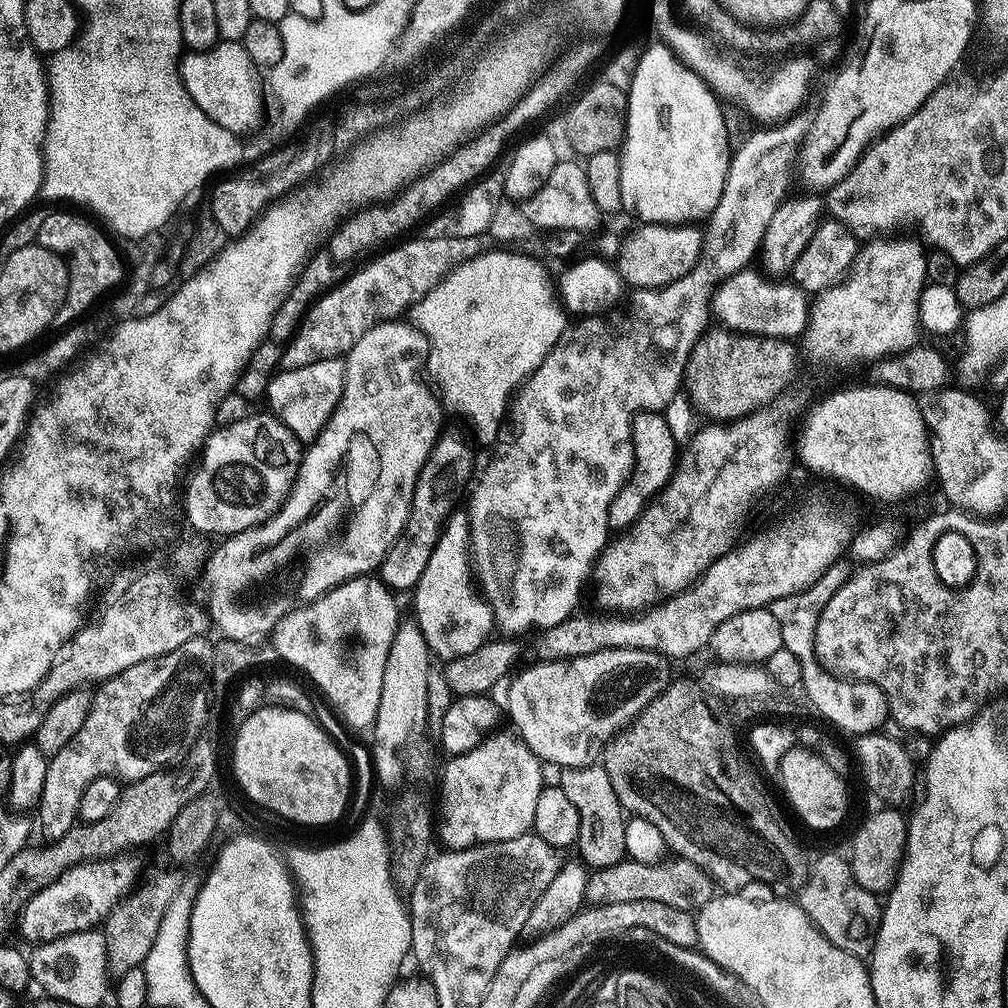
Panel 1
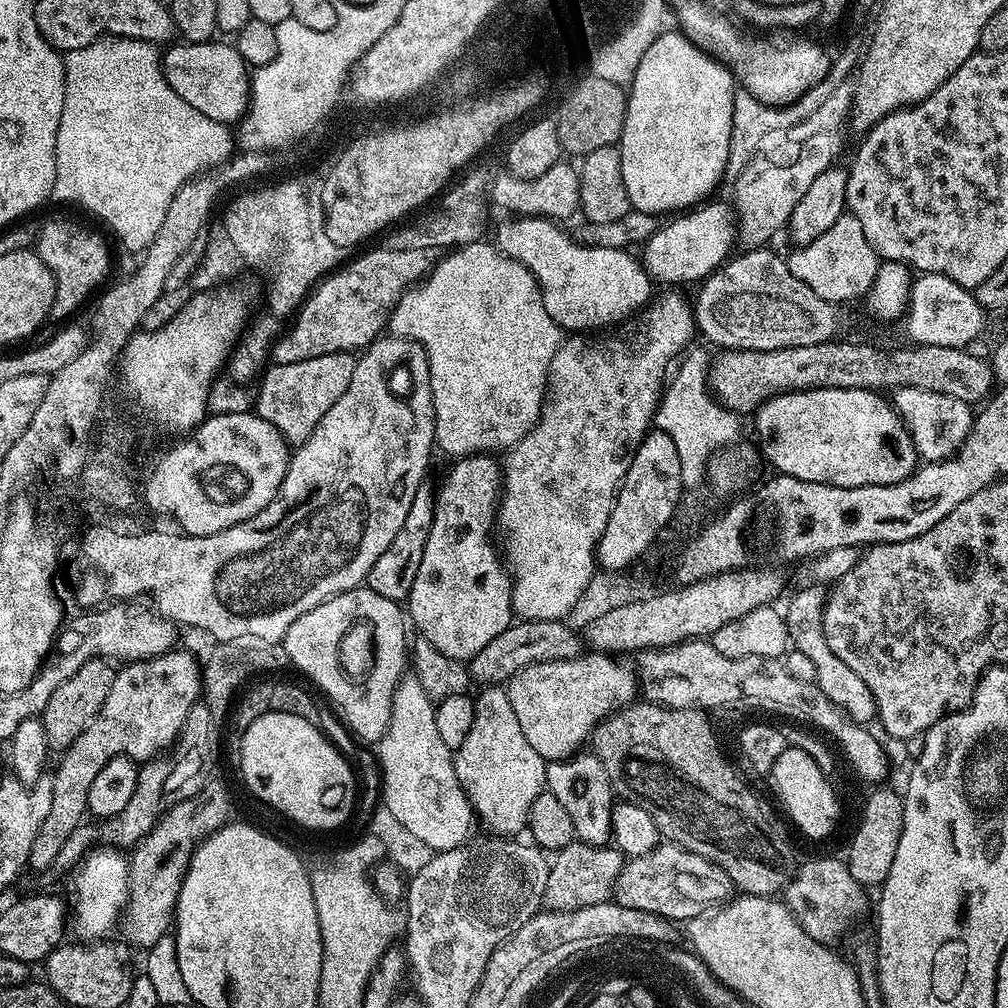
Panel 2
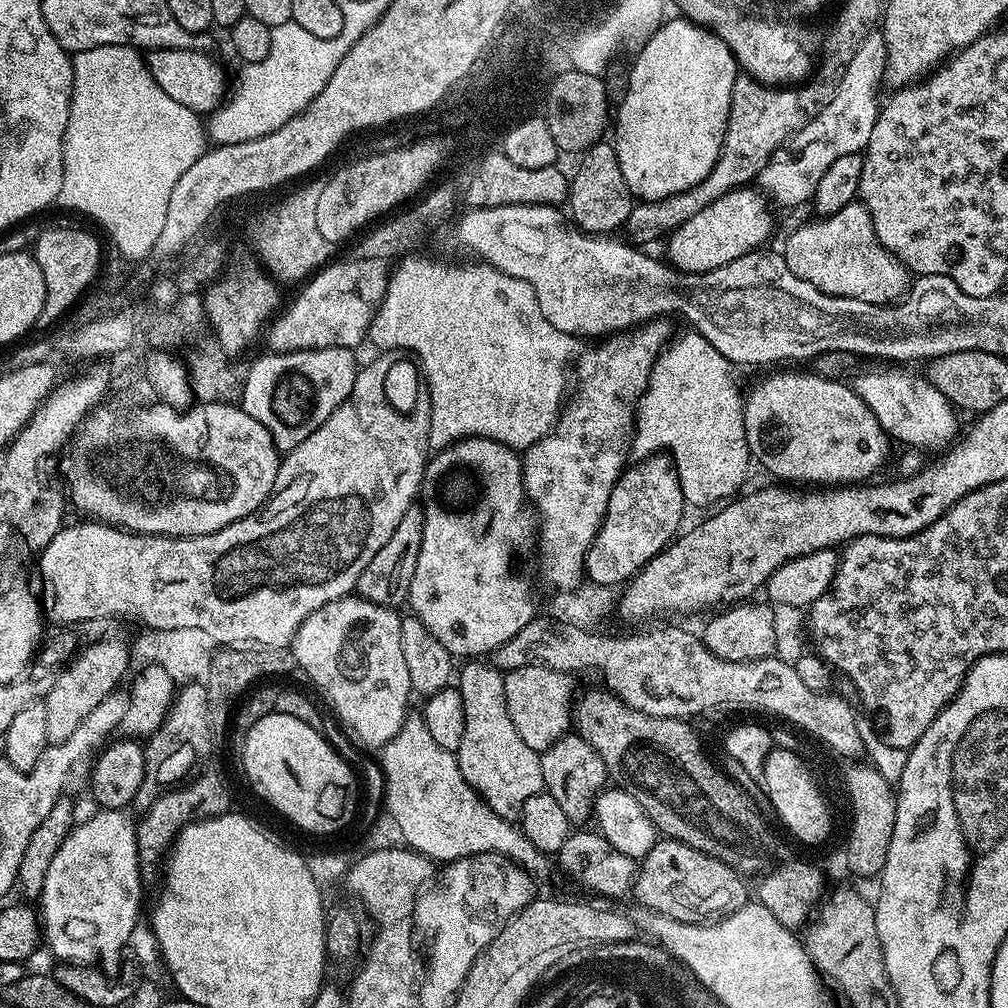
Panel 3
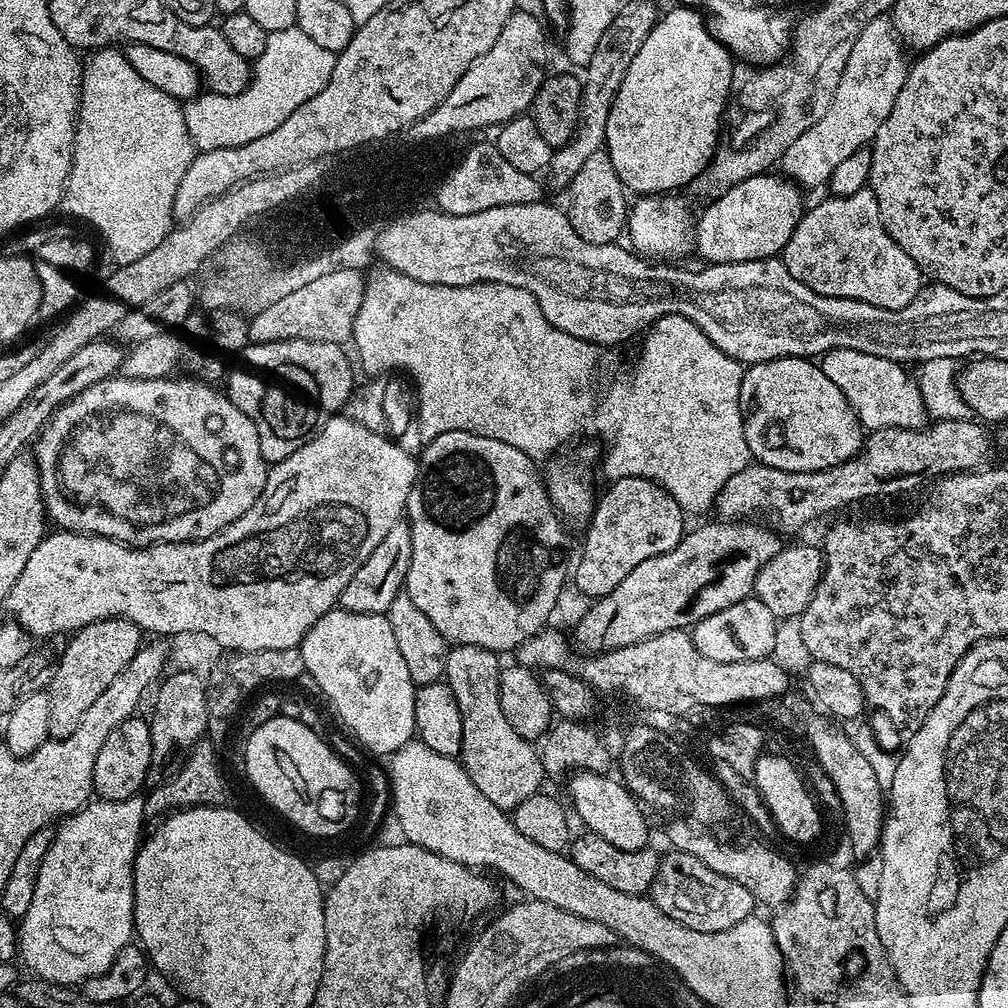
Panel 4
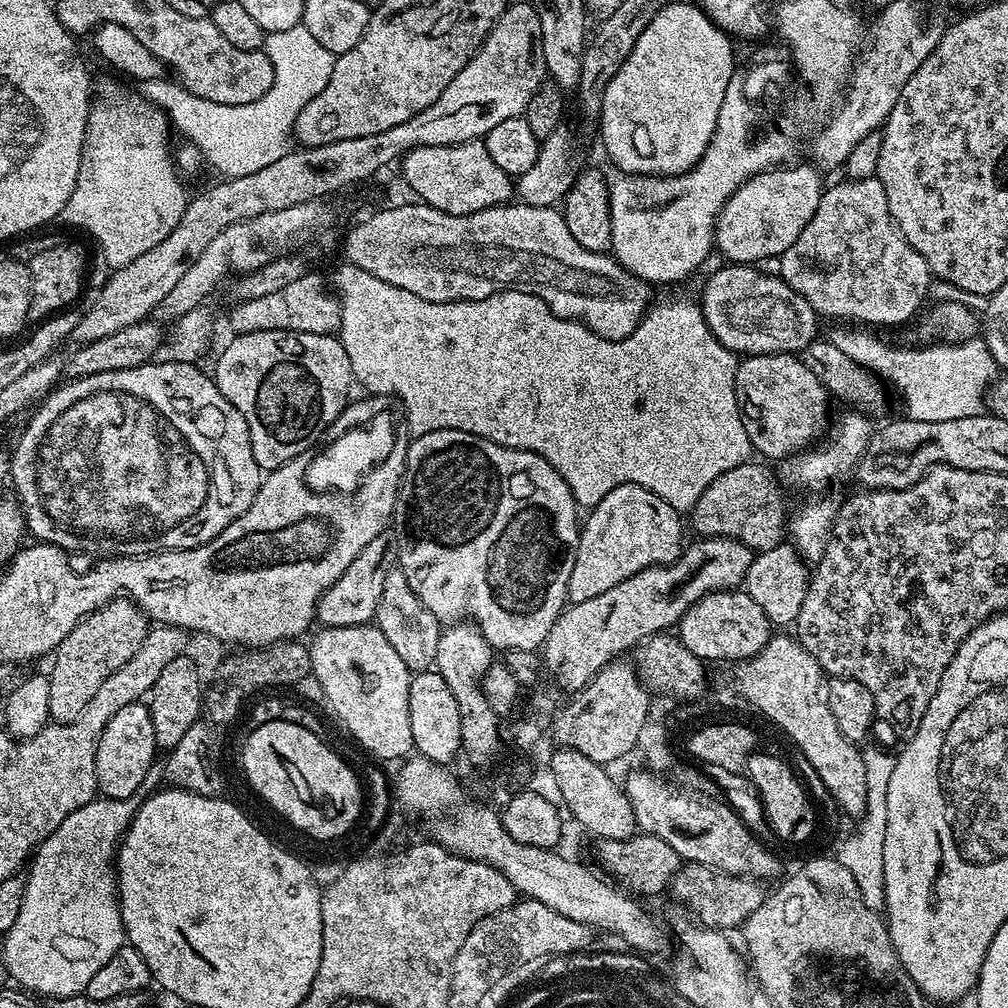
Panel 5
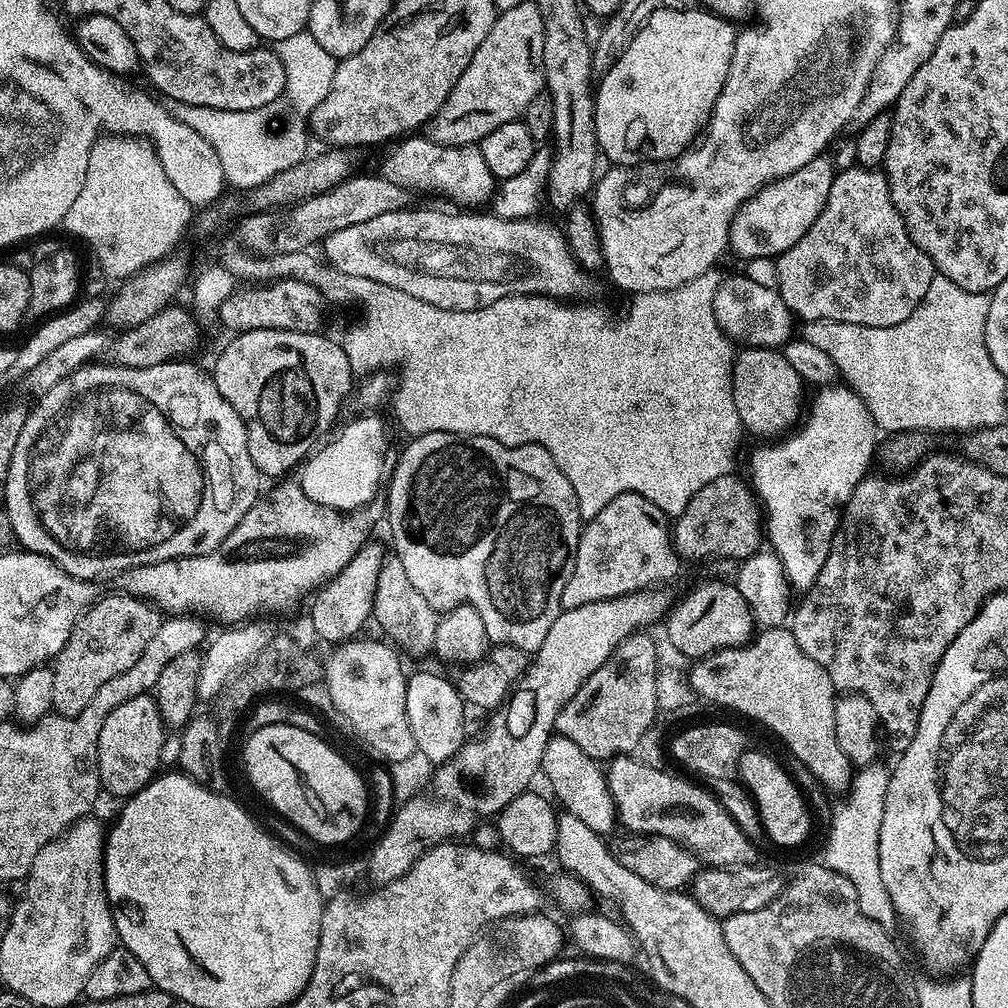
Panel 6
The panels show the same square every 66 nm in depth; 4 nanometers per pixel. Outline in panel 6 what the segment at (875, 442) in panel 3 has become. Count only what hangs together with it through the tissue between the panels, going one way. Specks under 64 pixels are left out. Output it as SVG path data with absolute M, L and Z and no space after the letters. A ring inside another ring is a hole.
M741 347L732 362L732 389L734 406L738 406L738 418L745 433L753 432L756 436L764 436L760 438L780 438L801 417L806 385L798 370L786 362L783 351Z

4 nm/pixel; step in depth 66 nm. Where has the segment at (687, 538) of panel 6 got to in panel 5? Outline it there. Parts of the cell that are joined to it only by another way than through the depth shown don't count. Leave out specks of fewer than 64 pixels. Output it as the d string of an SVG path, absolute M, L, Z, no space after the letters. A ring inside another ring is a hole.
M745 462L734 466L734 470L726 470L726 474L718 474L706 490L702 490L702 498L692 507L690 519L692 528L696 531L697 537L725 536L731 540L742 542L756 552L765 552L771 548L777 548L779 544L786 540L786 514L784 516L784 492L780 489L780 484L776 481L776 476L767 468L769 465L752 464Z

